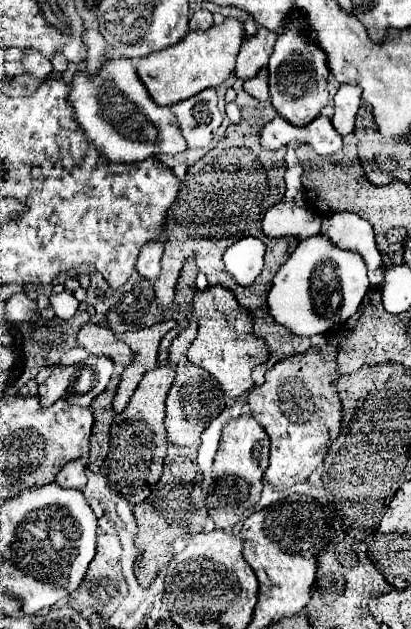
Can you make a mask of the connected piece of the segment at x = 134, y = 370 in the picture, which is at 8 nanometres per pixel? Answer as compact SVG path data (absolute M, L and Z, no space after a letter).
M162 322L154 324L150 328L126 332L120 336L120 340L132 348L134 360L128 364L128 368L120 376L118 392L116 392L114 402L112 402L116 412L122 412L126 408L126 404L132 398L132 394L134 394L140 378L144 376L144 372L156 368L160 338L162 338Z

